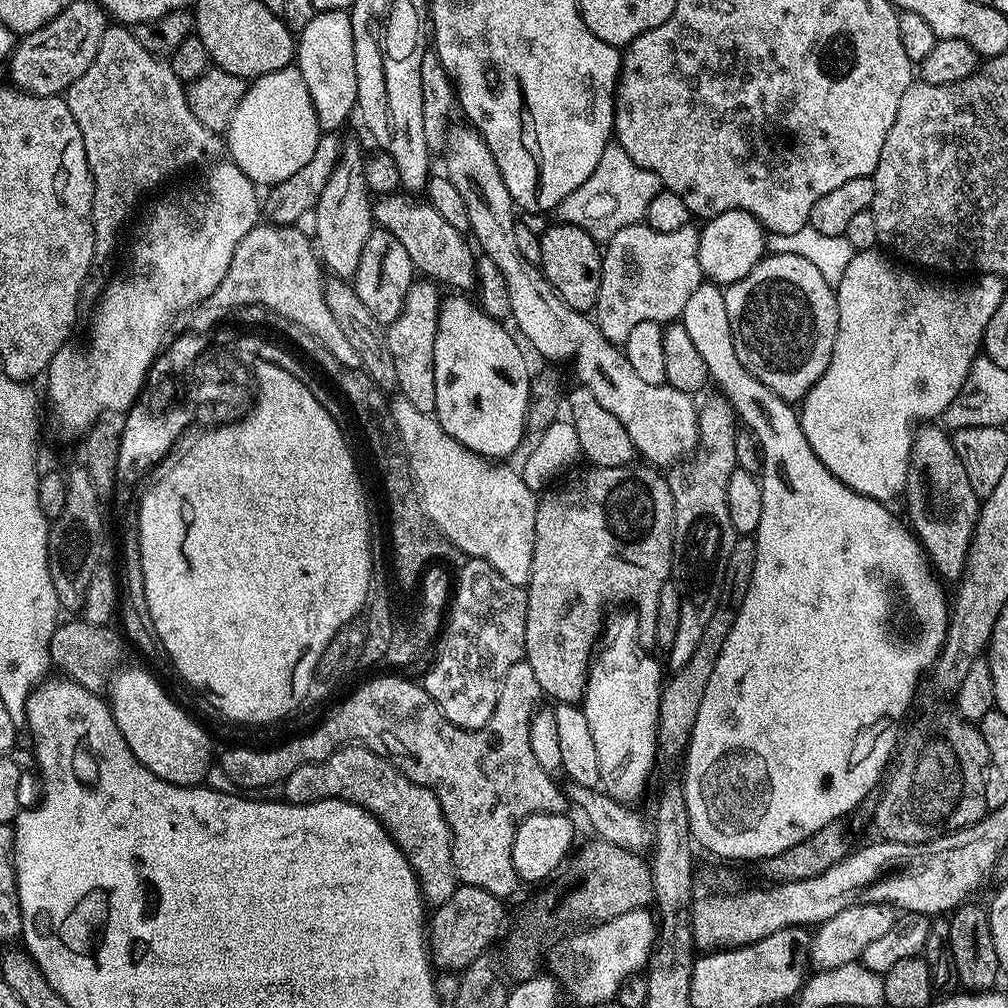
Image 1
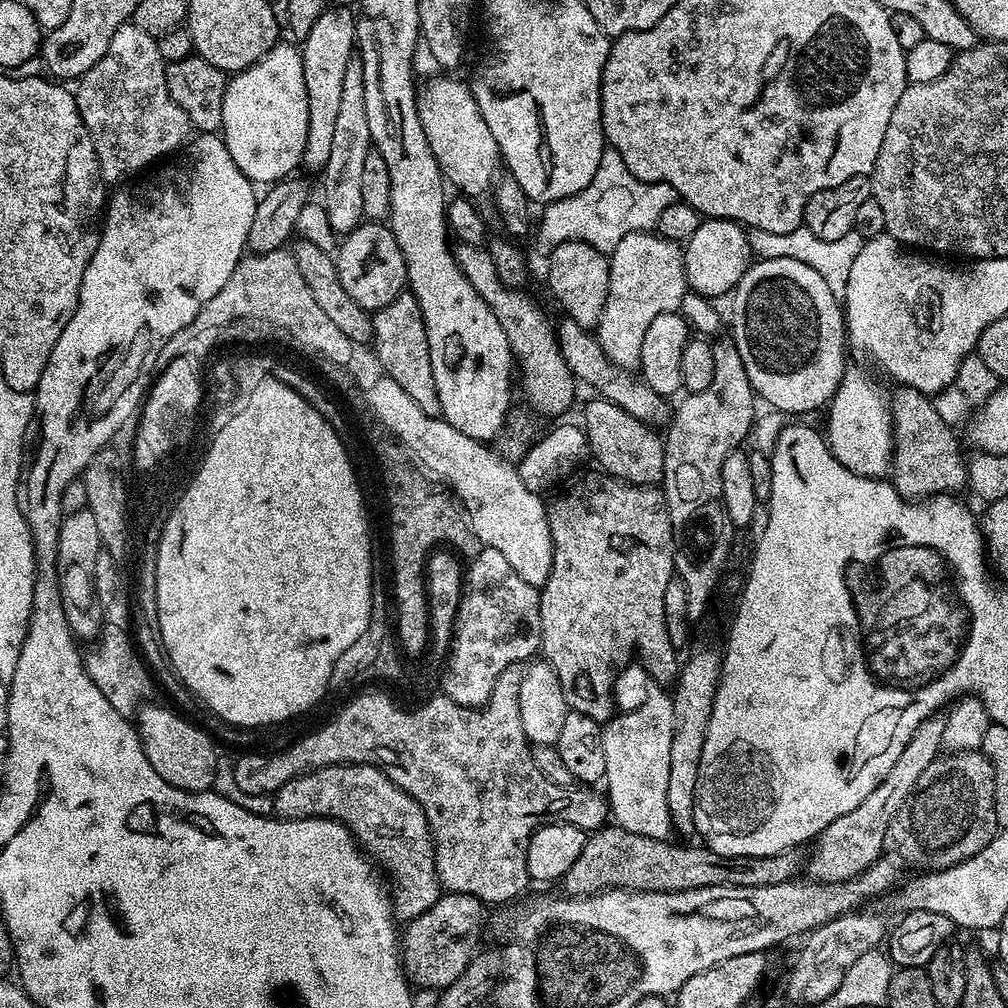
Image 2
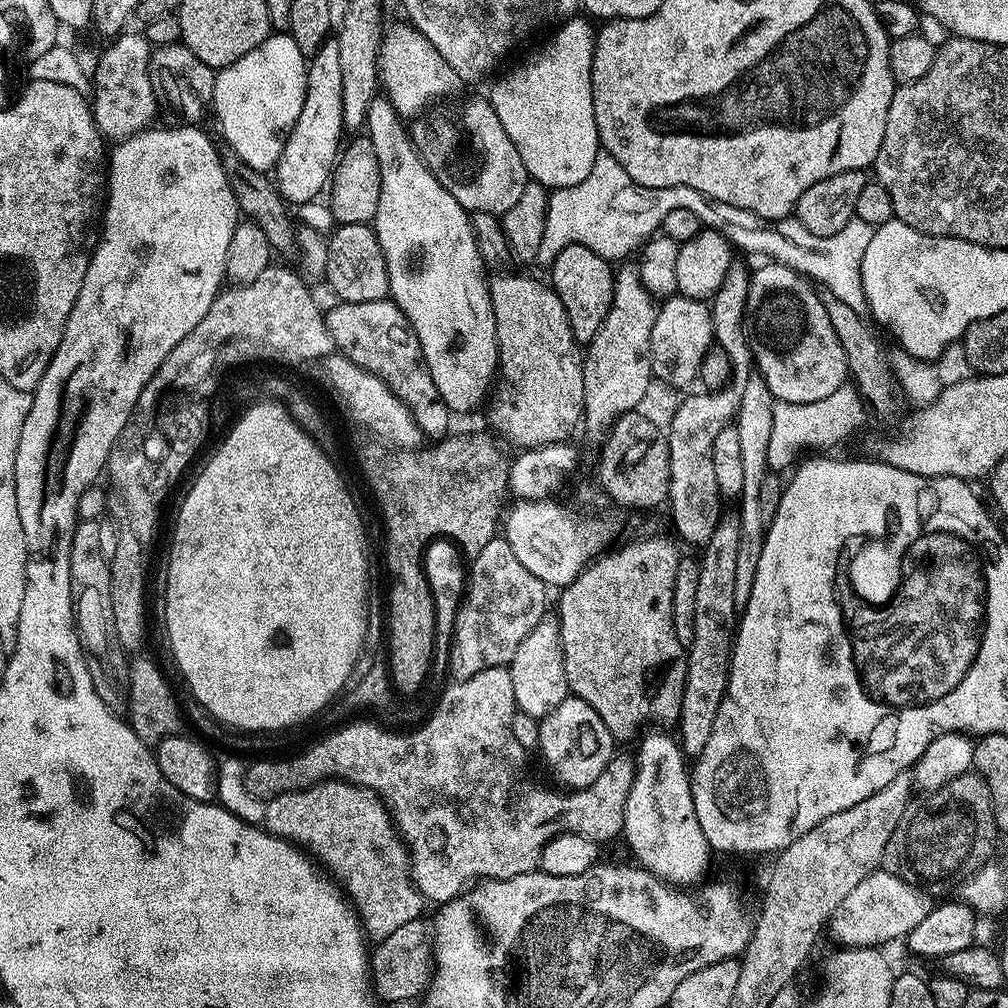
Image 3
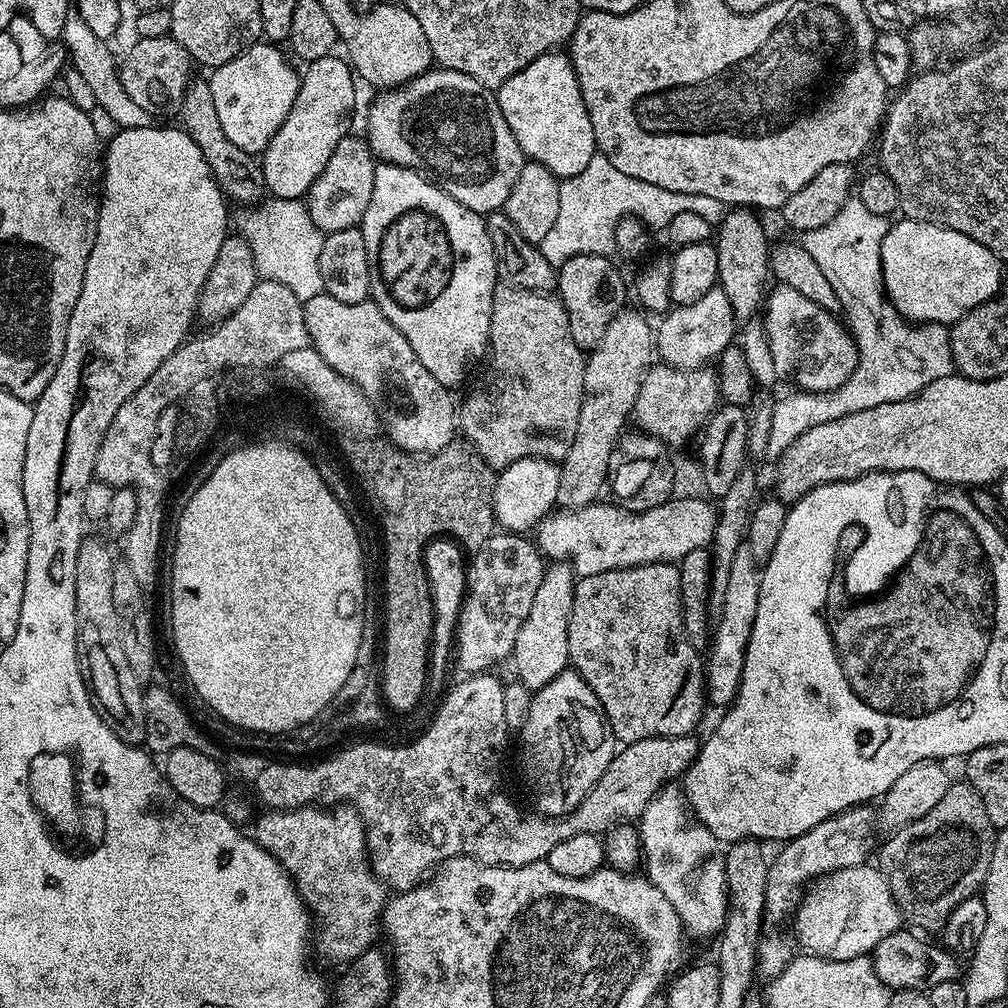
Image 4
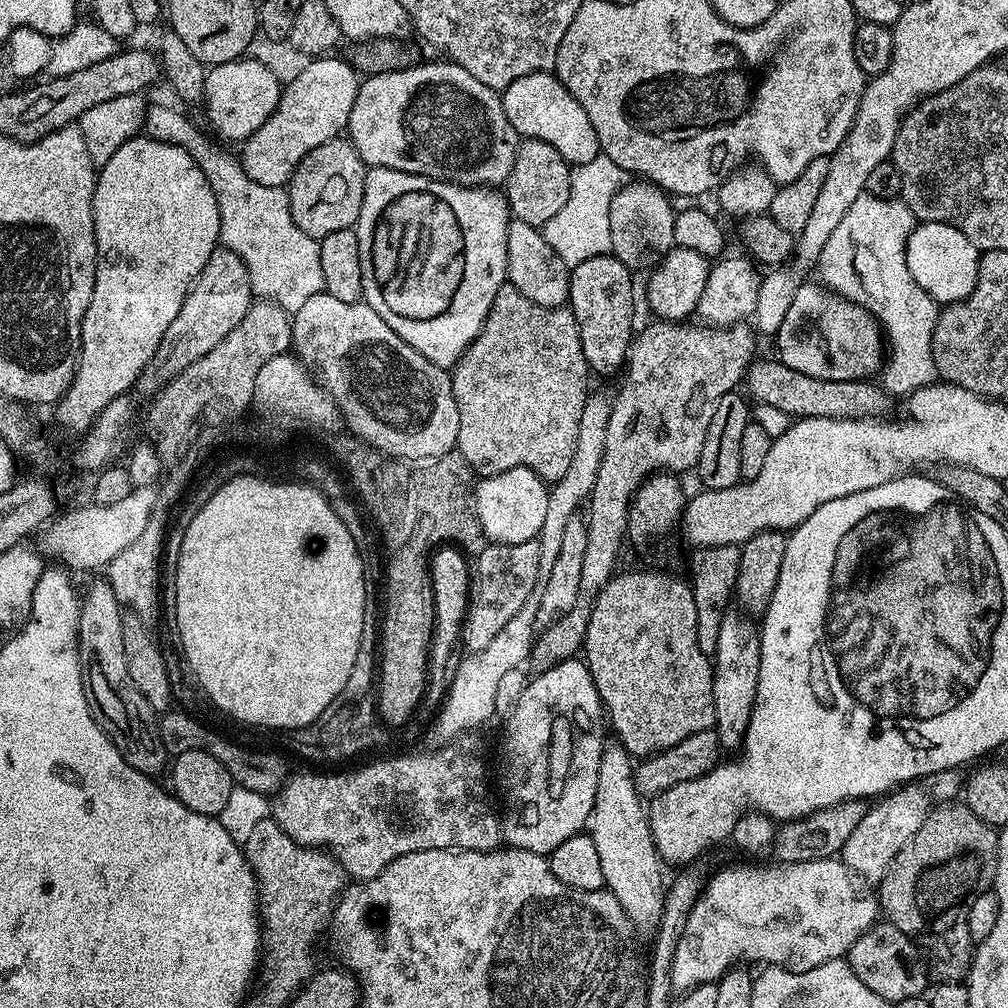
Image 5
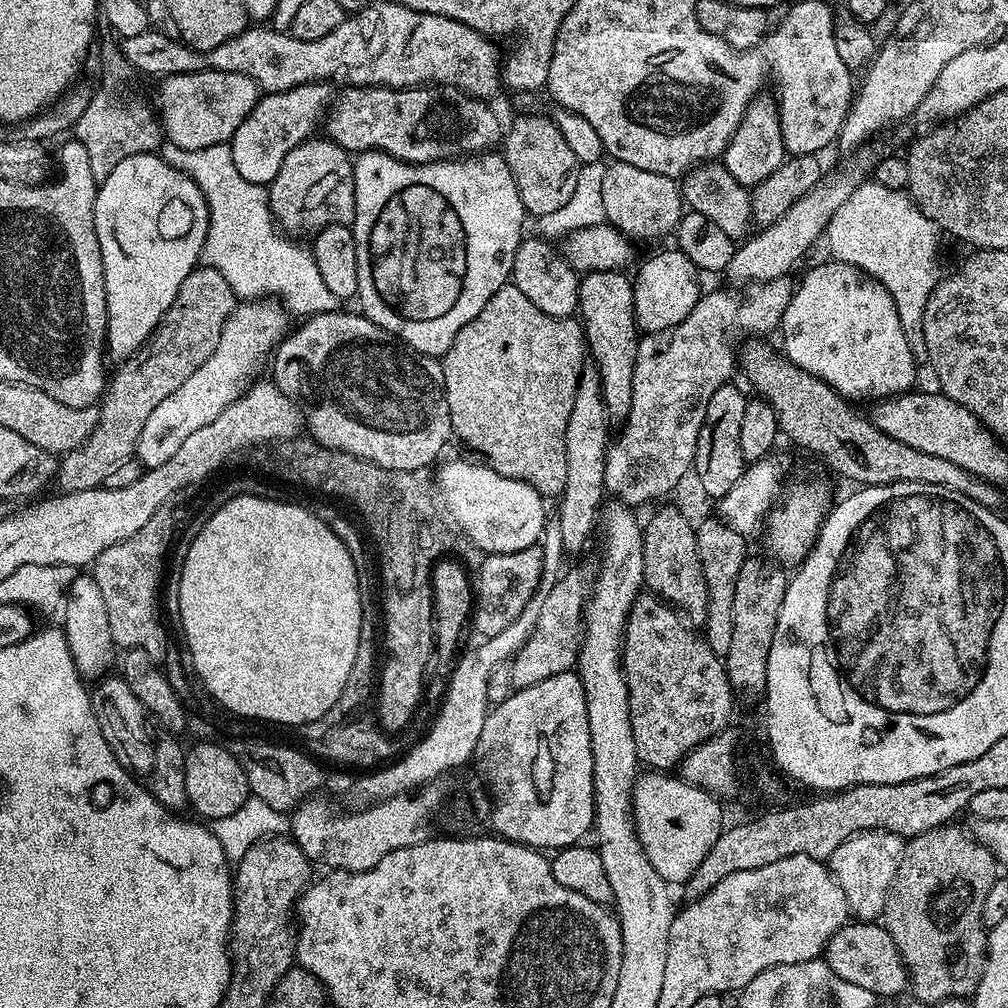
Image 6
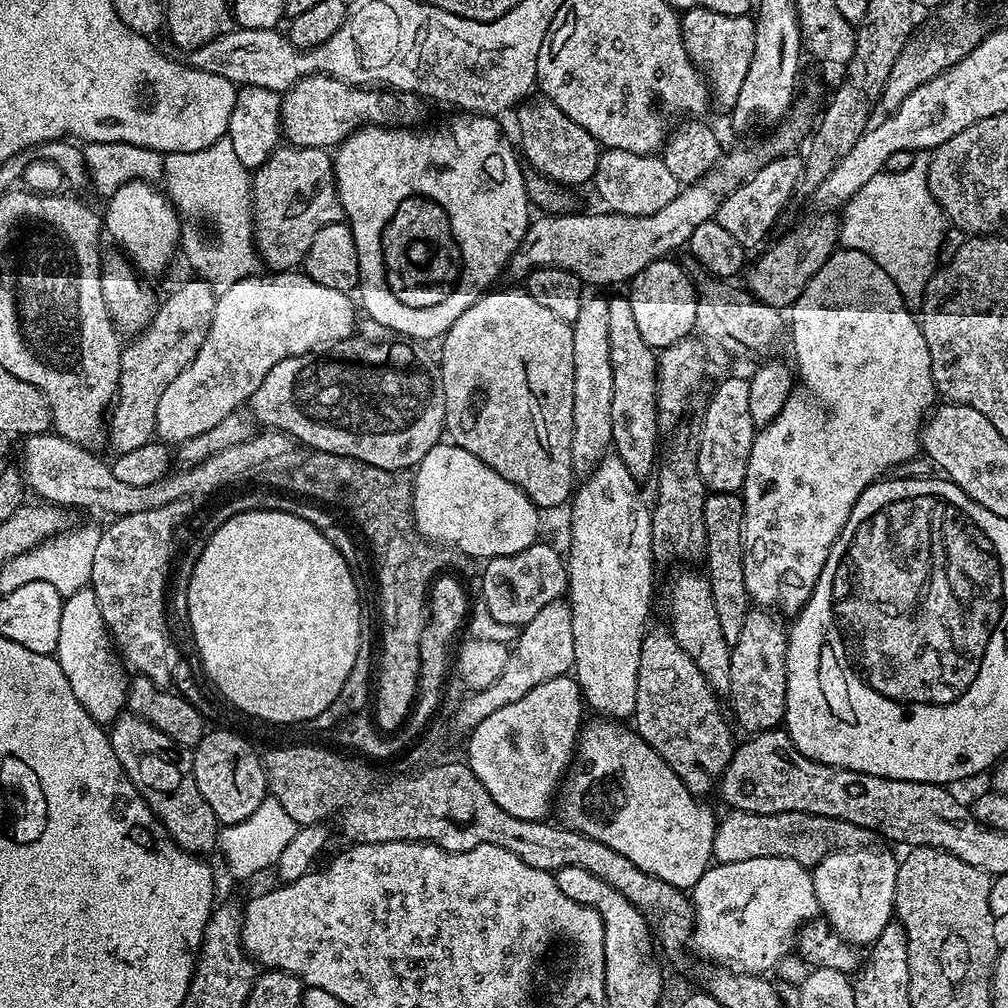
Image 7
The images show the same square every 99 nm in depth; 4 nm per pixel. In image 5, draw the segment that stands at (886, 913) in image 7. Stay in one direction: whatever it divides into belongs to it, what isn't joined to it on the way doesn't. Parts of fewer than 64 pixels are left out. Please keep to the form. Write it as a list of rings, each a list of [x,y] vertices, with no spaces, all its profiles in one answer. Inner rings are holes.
[[[900,786],[887,793],[883,798],[877,799],[876,804],[865,811],[864,816],[854,826],[850,838],[846,838],[842,859],[844,865],[851,868],[853,873],[861,881],[879,882],[886,874],[890,862],[910,842],[910,838],[926,822],[930,811],[930,796],[923,787],[920,786]]]

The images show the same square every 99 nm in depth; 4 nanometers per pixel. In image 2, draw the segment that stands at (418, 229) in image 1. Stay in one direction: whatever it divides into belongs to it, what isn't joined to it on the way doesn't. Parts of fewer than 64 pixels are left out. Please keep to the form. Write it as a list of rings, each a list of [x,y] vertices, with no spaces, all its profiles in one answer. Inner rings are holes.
[[[457,243],[454,248],[456,265],[462,270],[464,277],[478,290],[482,302],[494,310],[494,318],[502,322],[502,330],[506,330],[506,338],[512,347],[512,355],[518,361],[518,376],[524,379],[524,396],[533,412],[544,416],[560,416],[572,404],[572,399],[576,396],[576,387],[578,381],[572,375],[570,366],[566,366],[566,358],[562,358],[560,353],[560,343],[556,341],[556,333],[553,325],[548,325],[548,320],[542,313],[536,309],[536,304],[520,288],[507,288],[498,278],[498,270],[494,270],[492,256],[488,253],[487,247],[478,244],[461,244]]]

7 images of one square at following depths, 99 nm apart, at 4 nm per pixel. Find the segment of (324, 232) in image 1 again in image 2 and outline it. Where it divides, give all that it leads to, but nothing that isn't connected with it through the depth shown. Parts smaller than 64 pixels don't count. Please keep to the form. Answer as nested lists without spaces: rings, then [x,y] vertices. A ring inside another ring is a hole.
[[[358,58],[346,62],[346,75],[342,82],[342,94],[339,96],[339,109],[335,121],[330,158],[322,170],[324,176],[322,205],[328,214],[331,228],[335,233],[344,236],[355,229],[363,219],[366,154],[374,148],[370,121],[366,119],[364,67]]]

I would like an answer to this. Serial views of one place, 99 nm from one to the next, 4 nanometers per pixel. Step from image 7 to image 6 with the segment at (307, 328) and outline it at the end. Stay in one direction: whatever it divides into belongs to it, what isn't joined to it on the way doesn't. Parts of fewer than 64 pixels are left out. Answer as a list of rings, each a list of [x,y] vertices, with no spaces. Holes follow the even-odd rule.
[[[272,298],[249,299],[247,302],[237,303],[236,309],[230,314],[230,318],[222,330],[222,338],[218,342],[214,354],[210,354],[210,358],[205,364],[198,366],[198,370],[194,370],[194,374],[190,374],[190,378],[186,378],[186,382],[182,382],[182,386],[178,386],[178,390],[174,390],[174,394],[167,396],[151,412],[146,426],[142,426],[141,436],[138,437],[135,459],[139,460],[141,465],[148,470],[162,466],[162,462],[169,460],[178,450],[178,446],[182,446],[182,442],[186,442],[186,438],[190,438],[190,434],[194,434],[194,430],[206,426],[206,422],[214,422],[214,418],[218,418],[218,414],[222,414],[222,410],[226,410],[226,406],[230,406],[237,398],[244,395],[259,377],[256,375],[259,374],[264,359],[266,359],[266,364],[269,357],[273,355],[274,349],[289,331],[290,323],[288,324],[287,318],[289,319],[285,309]]]

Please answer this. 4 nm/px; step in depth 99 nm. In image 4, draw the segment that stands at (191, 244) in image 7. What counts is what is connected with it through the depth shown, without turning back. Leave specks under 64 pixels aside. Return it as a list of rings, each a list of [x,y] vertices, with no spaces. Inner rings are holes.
[[[269,199],[249,207],[240,220],[239,233],[254,254],[256,273],[261,279],[281,282],[288,286],[301,302],[321,295],[321,257],[325,235],[310,218],[307,205],[301,200]]]

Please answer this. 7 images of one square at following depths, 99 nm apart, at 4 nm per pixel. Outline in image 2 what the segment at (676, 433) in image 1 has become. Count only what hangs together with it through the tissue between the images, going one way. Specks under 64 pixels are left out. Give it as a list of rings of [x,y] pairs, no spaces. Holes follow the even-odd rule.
[[[432,78],[419,89],[416,98],[416,109],[422,122],[422,131],[426,134],[426,142],[430,142],[430,150],[438,162],[440,171],[447,183],[457,188],[457,193],[468,198],[477,198],[493,191],[497,183],[496,171],[501,171],[502,161],[498,142],[494,142],[494,134],[490,134],[490,126],[486,126],[486,118],[478,110],[478,102],[474,98],[471,87],[460,80],[442,80],[443,78]],[[567,318],[561,321],[560,328],[558,324],[555,329],[556,341],[560,343],[560,353],[562,358],[566,358],[566,366],[570,366],[577,381],[584,383],[585,380],[596,391],[593,393],[614,402],[614,406],[622,406],[626,414],[634,414],[634,418],[638,418],[646,425],[664,426],[669,423],[670,404],[665,397],[654,394],[654,390],[650,390],[650,386],[646,386],[643,379],[637,378],[629,369],[619,368],[614,362],[610,362],[610,358],[606,358],[602,346],[589,329],[578,326]]]

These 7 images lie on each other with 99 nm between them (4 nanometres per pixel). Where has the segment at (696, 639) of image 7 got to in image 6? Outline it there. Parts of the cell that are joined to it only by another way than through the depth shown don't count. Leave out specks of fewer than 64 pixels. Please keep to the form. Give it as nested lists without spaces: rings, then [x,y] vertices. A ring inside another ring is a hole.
[[[660,508],[648,524],[643,525],[642,562],[644,563],[644,588],[653,596],[659,596],[672,605],[685,621],[692,626],[703,625],[708,613],[708,595],[706,594],[706,577],[702,574],[702,558],[696,545],[696,528],[676,508]]]

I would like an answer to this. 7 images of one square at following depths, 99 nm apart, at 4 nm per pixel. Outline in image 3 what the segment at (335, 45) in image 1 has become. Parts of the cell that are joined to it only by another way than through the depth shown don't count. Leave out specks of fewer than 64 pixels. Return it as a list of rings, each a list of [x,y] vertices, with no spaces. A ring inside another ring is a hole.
[[[338,54],[338,62],[330,62],[330,66],[313,65],[314,72],[308,72],[308,76],[314,76],[308,78],[312,90],[306,90],[310,92],[310,96],[306,96],[306,102],[302,102],[302,114],[298,114],[298,122],[294,122],[294,130],[290,130],[286,146],[274,169],[274,184],[284,200],[289,205],[293,204],[292,206],[315,201],[320,196],[319,192],[329,187],[332,173],[338,164],[338,153],[341,151],[340,132],[345,131],[342,122],[342,73],[338,70],[341,68],[340,56]],[[326,74],[330,74],[330,80],[324,82],[328,82],[330,86],[314,82],[320,78],[328,78]],[[314,84],[320,84],[318,90],[314,90]]]

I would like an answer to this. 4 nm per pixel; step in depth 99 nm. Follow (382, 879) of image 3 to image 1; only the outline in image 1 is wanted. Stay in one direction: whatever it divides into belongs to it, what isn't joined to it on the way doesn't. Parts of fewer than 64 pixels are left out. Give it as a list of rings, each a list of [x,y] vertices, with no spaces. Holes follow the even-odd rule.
[[[349,744],[322,762],[298,766],[284,779],[284,800],[289,804],[309,804],[319,800],[345,800],[357,804],[383,824],[393,842],[408,856],[420,880],[420,891],[429,905],[445,904],[458,886],[452,857],[452,831],[442,814],[438,798],[430,790],[410,782],[386,758],[359,744]]]

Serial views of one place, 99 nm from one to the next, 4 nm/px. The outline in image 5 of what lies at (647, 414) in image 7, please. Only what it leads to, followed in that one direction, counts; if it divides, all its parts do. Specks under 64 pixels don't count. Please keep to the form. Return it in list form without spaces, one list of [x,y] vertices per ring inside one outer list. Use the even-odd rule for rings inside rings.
[[[595,256],[586,258],[578,267],[571,269],[570,294],[567,307],[571,308],[574,318],[578,322],[578,334],[582,342],[582,354],[586,354],[586,362],[593,373],[600,376],[612,376],[616,371],[627,365],[629,349],[634,339],[632,330],[632,315],[636,308],[632,305],[632,276],[633,269],[627,268],[617,256]]]

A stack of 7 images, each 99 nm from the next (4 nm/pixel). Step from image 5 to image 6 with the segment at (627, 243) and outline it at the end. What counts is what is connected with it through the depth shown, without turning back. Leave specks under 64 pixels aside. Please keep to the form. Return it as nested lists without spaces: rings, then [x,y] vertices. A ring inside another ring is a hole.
[[[612,162],[604,169],[602,206],[605,221],[629,238],[639,241],[667,232],[669,235],[682,215],[680,184],[671,176],[650,174],[650,170],[638,170],[638,166]]]

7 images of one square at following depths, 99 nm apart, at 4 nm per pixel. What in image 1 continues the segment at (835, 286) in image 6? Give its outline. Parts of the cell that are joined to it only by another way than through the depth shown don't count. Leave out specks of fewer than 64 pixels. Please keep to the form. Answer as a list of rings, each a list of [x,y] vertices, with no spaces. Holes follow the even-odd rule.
[[[768,254],[758,261],[754,270],[750,270],[750,274],[746,274],[746,278],[727,285],[724,288],[724,297],[726,298],[726,314],[730,314],[730,334],[734,334],[734,350],[738,354],[738,362],[742,362],[742,366],[746,366],[746,370],[754,374],[758,382],[762,382],[762,386],[770,386],[770,390],[774,390],[774,394],[778,394],[783,400],[803,401],[806,393],[814,386],[814,382],[822,378],[826,366],[830,366],[834,354],[834,338],[838,334],[838,302],[835,287],[828,284],[826,278],[822,278],[822,273],[811,262],[806,262],[806,258],[798,254]]]

